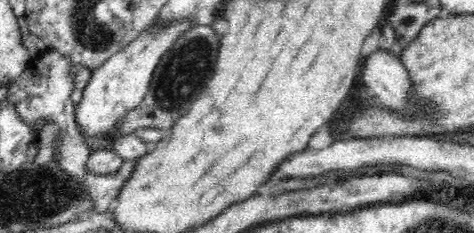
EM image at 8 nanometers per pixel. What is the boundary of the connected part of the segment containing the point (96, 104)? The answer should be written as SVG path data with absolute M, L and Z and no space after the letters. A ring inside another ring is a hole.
M175 19L167 24L151 23L138 33L121 52L110 56L99 68L93 69L89 84L83 90L83 98L76 106L75 117L85 137L110 136L116 122L129 110L135 108L149 92L149 86L161 58L177 40L196 24L193 19Z

